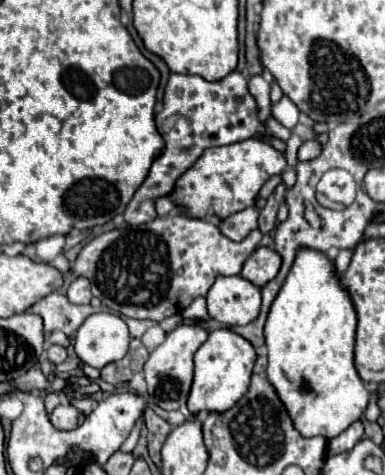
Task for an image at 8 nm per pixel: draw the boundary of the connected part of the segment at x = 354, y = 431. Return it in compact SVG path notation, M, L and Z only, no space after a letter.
M359 419L359 421L355 421L355 423L351 423L341 435L337 435L335 439L329 441L327 453L329 453L329 455L337 455L337 453L343 453L343 451L349 451L349 449L353 449L353 445L355 445L361 437L363 437L363 423L361 423L361 419Z

